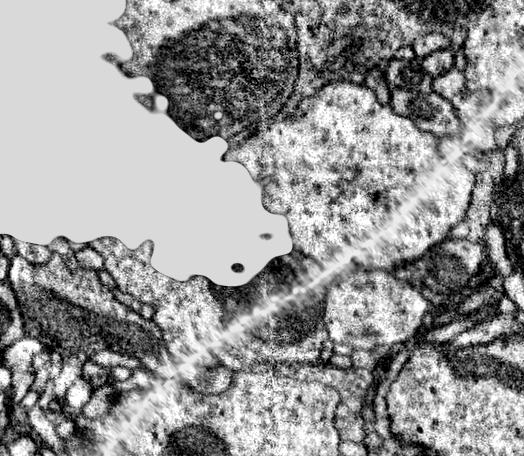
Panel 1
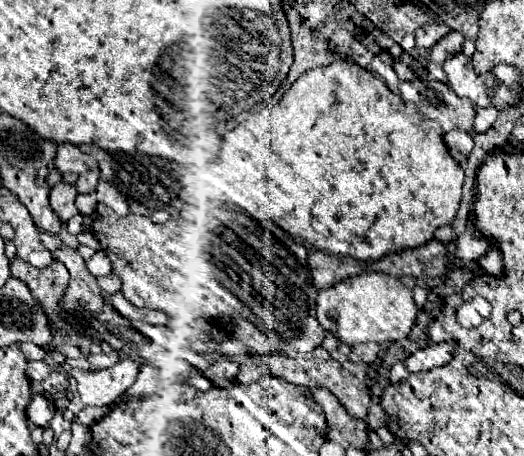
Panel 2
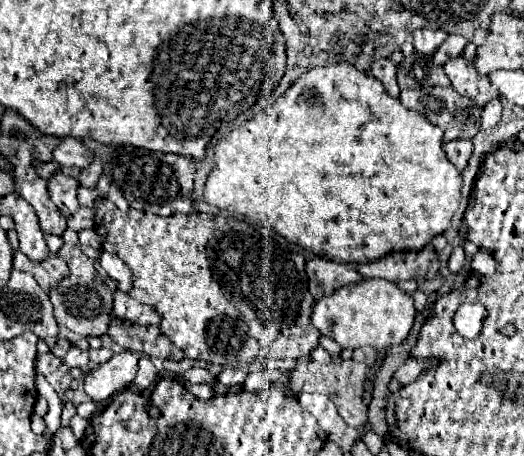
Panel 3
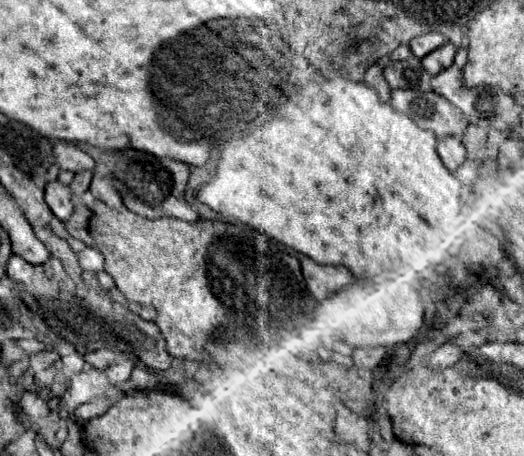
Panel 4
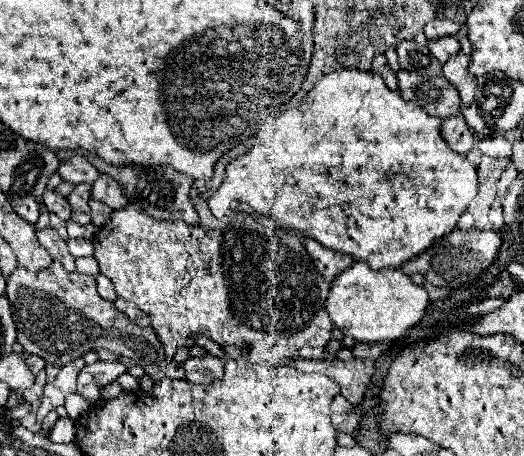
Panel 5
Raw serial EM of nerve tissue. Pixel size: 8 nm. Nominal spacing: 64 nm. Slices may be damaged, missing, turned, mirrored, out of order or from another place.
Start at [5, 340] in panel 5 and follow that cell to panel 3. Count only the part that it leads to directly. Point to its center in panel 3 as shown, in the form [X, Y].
[21, 307]

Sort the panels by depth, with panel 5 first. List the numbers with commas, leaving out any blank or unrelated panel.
5, 1, 4, 2, 3

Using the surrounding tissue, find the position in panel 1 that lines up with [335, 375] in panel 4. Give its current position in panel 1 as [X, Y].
[334, 375]

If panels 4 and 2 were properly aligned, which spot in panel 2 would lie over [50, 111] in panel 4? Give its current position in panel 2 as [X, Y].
[55, 113]

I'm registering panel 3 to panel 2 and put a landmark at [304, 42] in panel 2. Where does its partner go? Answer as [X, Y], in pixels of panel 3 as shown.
[303, 48]

